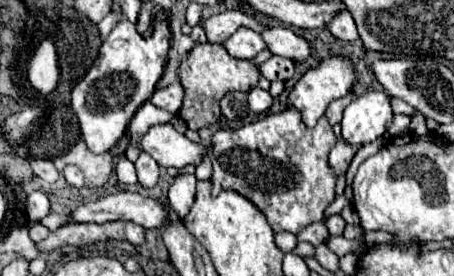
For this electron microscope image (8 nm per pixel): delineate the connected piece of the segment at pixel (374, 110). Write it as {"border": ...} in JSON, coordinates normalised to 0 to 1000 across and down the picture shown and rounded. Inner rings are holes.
{"border":[[[813,330],[769,373],[751,438],[751,496],[769,525],[808,525],[861,453],[866,402],[852,337]]]}

